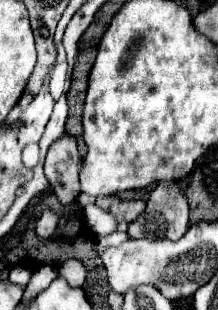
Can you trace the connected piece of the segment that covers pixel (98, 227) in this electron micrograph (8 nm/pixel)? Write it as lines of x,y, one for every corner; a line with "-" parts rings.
88,204
84,206
84,216
86,216
86,224
92,230
92,234
98,236
108,236
116,230
116,220
112,214
100,210
96,204

